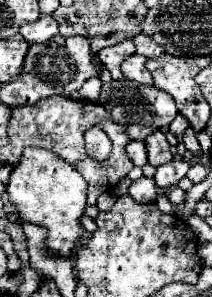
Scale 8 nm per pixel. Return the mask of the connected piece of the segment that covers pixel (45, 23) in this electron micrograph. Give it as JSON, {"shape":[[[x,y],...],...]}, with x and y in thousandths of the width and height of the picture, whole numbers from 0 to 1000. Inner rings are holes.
{"shape":[[[198,54],[170,74],[142,74],[123,88],[94,88],[94,114],[113,121],[113,135],[132,148],[179,148],[179,141],[217,141],[245,121],[274,114],[274,81],[245,54]]]}

